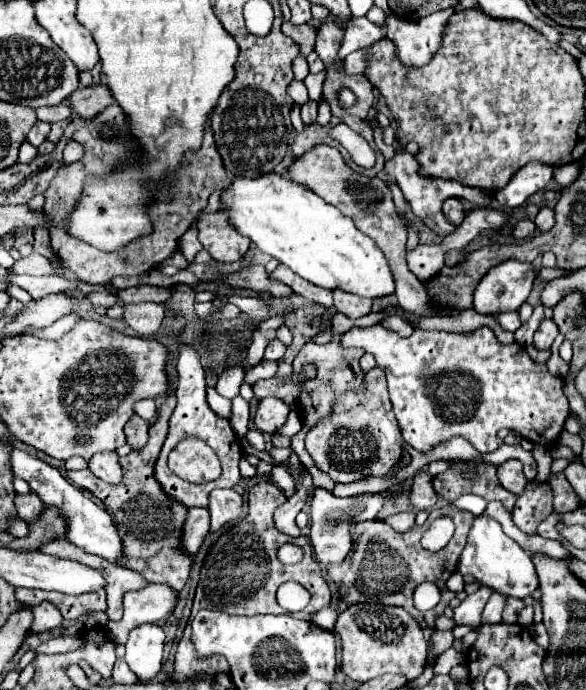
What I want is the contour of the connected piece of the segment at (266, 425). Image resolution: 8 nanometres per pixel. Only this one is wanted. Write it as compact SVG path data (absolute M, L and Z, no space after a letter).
M266 397L260 401L258 409L256 409L256 415L254 415L254 423L256 427L262 431L262 433L276 433L288 419L288 413L290 413L290 405L286 405L284 401L280 399L274 399L274 397Z

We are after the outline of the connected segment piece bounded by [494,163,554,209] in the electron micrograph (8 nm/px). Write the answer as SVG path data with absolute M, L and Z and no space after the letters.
M528 163L522 167L522 171L518 171L518 175L514 175L508 187L494 193L494 197L502 207L520 207L530 195L546 187L546 183L552 179L552 171L552 167L546 167L542 163Z

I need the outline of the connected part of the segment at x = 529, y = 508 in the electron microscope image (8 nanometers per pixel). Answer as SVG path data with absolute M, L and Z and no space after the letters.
M528 483L512 509L512 521L524 533L536 533L536 527L552 513L552 489L548 483Z

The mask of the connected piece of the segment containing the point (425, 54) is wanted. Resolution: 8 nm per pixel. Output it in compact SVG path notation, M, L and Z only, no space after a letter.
M444 9L418 21L406 21L398 19L396 15L388 15L388 37L396 43L398 59L408 67L422 67L430 63L442 39L442 27L452 13L452 9Z

